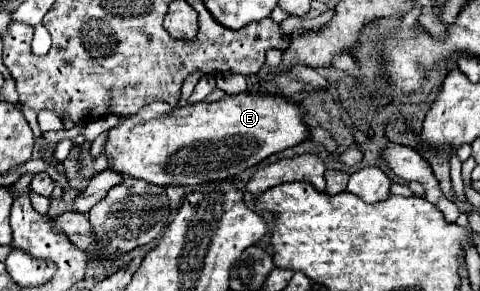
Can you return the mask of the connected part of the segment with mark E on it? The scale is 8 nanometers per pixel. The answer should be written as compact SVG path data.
M242 92L226 94L216 102L196 102L172 108L168 102L154 100L142 106L134 116L122 116L118 126L106 132L104 156L120 176L132 176L158 186L196 186L210 180L232 180L246 168L256 166L270 154L300 144L306 138L302 112L294 102L282 96Z

